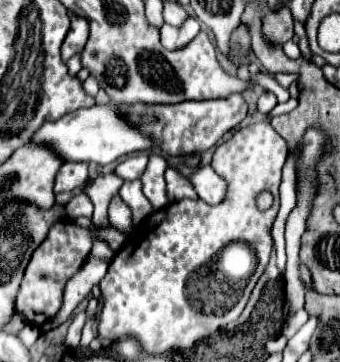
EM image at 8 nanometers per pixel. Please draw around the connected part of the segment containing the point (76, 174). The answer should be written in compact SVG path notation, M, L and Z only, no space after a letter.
M65 162L57 172L53 191L55 194L72 191L87 182L87 164L83 162Z

